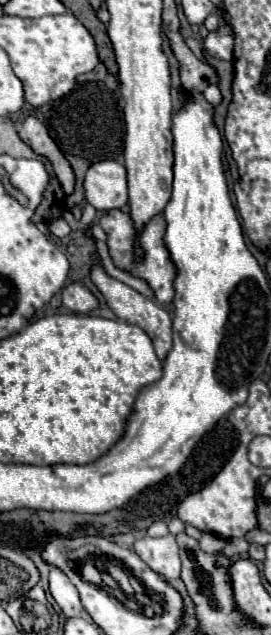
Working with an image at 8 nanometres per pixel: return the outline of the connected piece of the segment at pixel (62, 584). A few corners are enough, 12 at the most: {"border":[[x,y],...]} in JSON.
{"border":[[50,568],[50,594],[66,618],[82,614],[76,586]]}

